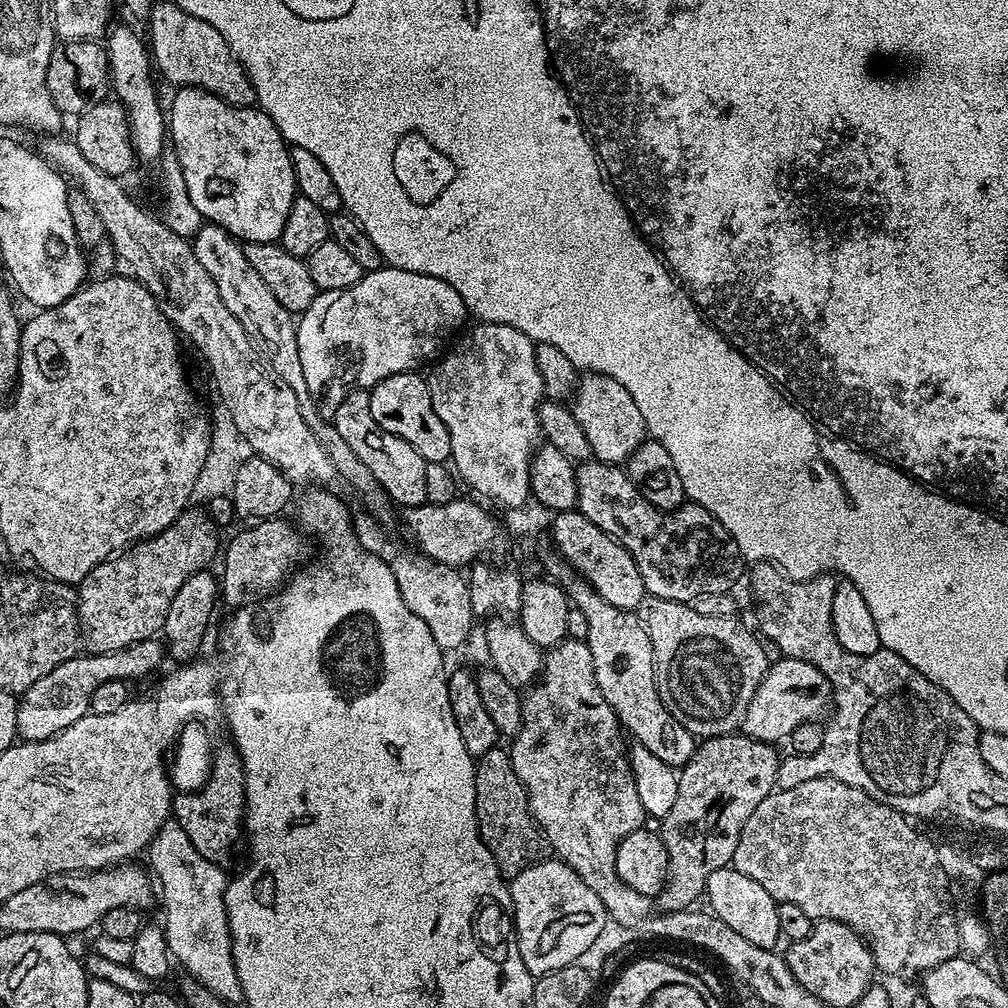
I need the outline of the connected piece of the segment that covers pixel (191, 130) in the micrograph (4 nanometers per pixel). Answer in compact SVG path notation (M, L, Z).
M176 88L172 96L172 109L169 107L166 112L166 132L170 137L170 148L176 152L177 160L180 163L182 177L185 178L186 190L189 191L190 200L194 204L203 219L210 224L222 226L231 236L235 236L241 242L249 244L275 244L282 234L282 226L286 226L286 214L290 214L290 206L297 198L296 179L294 178L294 166L290 162L288 153L289 145L282 138L278 126L261 112L259 107L249 106L240 108L236 104L227 104L222 98L210 94L201 88Z

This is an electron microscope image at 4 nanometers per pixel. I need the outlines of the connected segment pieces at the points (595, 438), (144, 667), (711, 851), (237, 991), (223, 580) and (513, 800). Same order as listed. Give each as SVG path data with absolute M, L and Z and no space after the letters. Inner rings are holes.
M601 372L581 375L577 379L570 407L578 426L582 426L590 442L593 457L603 464L623 465L646 438L642 410L638 410L634 398L630 398L630 390L626 390L622 382L614 382L612 376Z
M153 638L134 642L122 650L113 652L92 652L83 656L71 656L62 666L54 666L50 674L38 678L30 690L22 694L18 706L18 728L16 735L21 741L45 740L57 736L66 726L74 726L78 718L89 715L90 698L94 698L94 690L107 680L133 682L139 676L148 676L163 660L166 660L166 644L163 639Z
M742 732L712 736L703 739L687 763L679 769L676 799L671 810L660 822L660 833L667 850L665 883L656 895L656 906L660 912L676 913L691 909L699 896L701 899L705 893L705 884L710 874L731 865L746 820L759 802L777 787L781 757L776 750L775 745L751 739Z
M169 820L156 832L155 838L146 850L147 856L149 864L147 867L158 885L159 899L160 896L164 899L165 922L163 921L162 927L171 959L175 963L177 960L193 979L204 984L211 992L218 994L229 1006L236 1006L236 1003L239 1005L244 995L238 980L238 970L234 964L230 922L224 901L224 891L229 881L229 877L224 876L225 869L221 865L202 858L202 854L198 853L186 832L174 820Z
M284 518L257 520L249 523L249 528L242 529L229 542L228 549L222 552L224 577L221 575L218 580L223 603L225 600L232 610L251 605L257 598L267 597L277 591L297 571L296 563L304 552L304 544L300 541L301 533L297 525L293 524L287 524Z
M503 746L491 748L478 757L475 765L474 798L478 830L500 873L511 878L522 874L522 870L530 870L530 866L549 859L553 855L552 847L544 837L544 831L532 817L528 791L522 786L518 774L514 774L511 751Z

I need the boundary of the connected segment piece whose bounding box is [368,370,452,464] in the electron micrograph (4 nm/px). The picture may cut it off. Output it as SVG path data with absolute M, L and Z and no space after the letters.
M413 370L382 378L368 392L370 414L374 414L374 422L378 422L382 430L390 430L390 434L398 434L402 442L410 442L410 446L422 454L426 463L443 464L452 459L450 430L446 430L446 426L442 426L442 418L434 414L434 402L430 402L427 379L420 374Z

